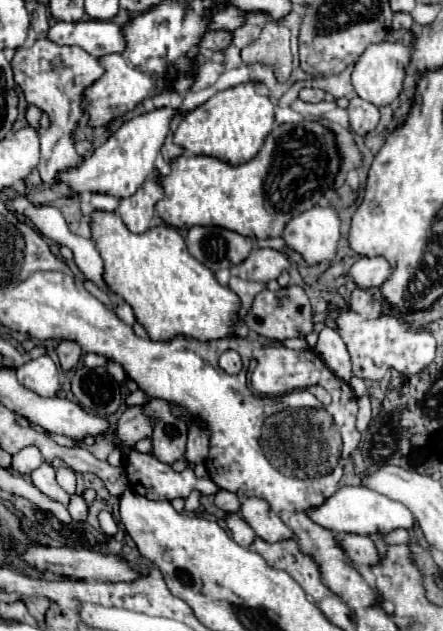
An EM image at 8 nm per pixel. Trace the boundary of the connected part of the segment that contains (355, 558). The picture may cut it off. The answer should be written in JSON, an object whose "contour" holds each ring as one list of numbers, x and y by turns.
{"contour":[[341,534,341,546,345,548,345,554,349,562,355,564,355,568,361,573,366,582,375,587,375,576,370,571,370,566,379,564,381,556,369,536,359,536,359,534]]}

